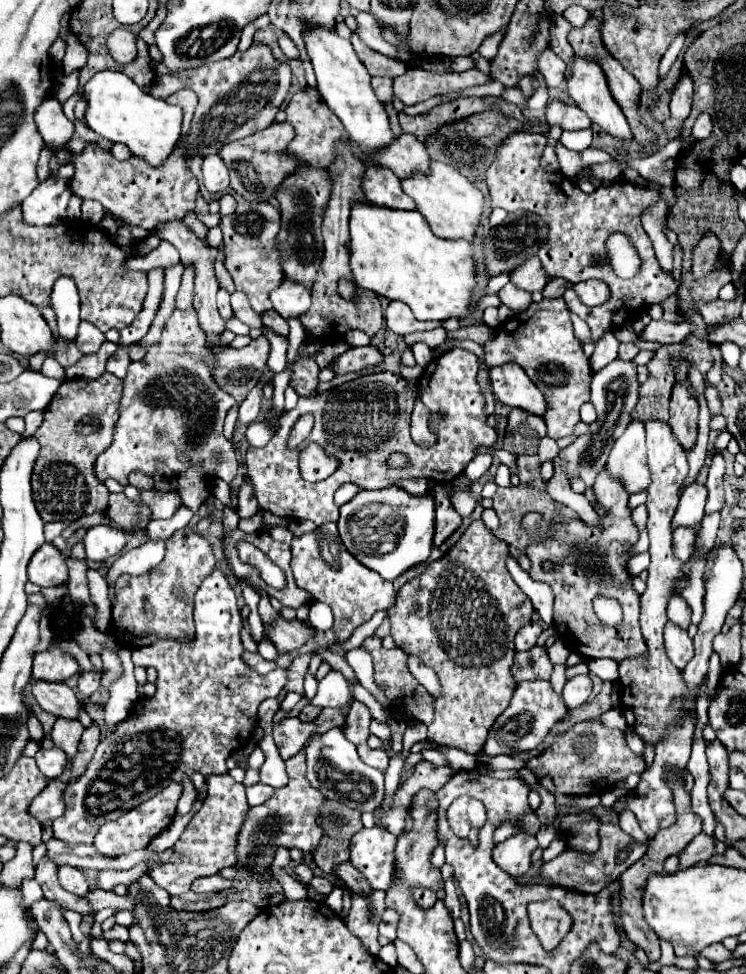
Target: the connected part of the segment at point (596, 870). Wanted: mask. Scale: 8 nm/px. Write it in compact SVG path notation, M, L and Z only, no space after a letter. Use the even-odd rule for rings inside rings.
M603 823L599 829L599 837L601 837L601 851L589 855L583 853L575 853L575 851L563 851L557 859L545 863L535 877L527 883L527 885L549 885L549 887L565 887L565 889L575 889L581 893L599 893L607 883L615 881L621 877L621 873L633 865L635 861L639 861L645 851L647 845L637 845L627 833L623 833L617 825L611 823Z

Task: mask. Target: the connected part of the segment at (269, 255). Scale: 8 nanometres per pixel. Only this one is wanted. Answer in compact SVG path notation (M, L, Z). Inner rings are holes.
M227 188L229 195L237 201L237 211L229 217L221 219L223 229L223 243L225 243L225 269L231 273L235 289L243 291L255 313L263 315L271 309L269 293L279 287L285 273L281 269L281 255L277 251L277 231L281 227L281 215L279 211L269 203L249 203L241 195L237 195L233 189Z

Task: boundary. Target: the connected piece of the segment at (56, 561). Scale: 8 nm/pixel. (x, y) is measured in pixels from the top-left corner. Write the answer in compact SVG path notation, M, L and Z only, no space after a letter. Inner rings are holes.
M45 543L37 549L29 563L29 581L39 587L55 587L65 585L67 581L67 565L59 549L51 543Z

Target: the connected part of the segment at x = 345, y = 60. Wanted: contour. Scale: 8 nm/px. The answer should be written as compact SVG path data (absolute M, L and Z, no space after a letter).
M323 27L309 29L305 33L305 43L307 43L307 51L317 75L317 89L323 101L329 105L329 109L343 123L353 147L361 155L367 155L367 157L371 157L383 147L389 147L389 143L393 143L395 137L391 133L385 107L375 97L369 83L371 75L367 73L365 65L355 55L351 43L347 39L341 39L335 31L329 31Z

